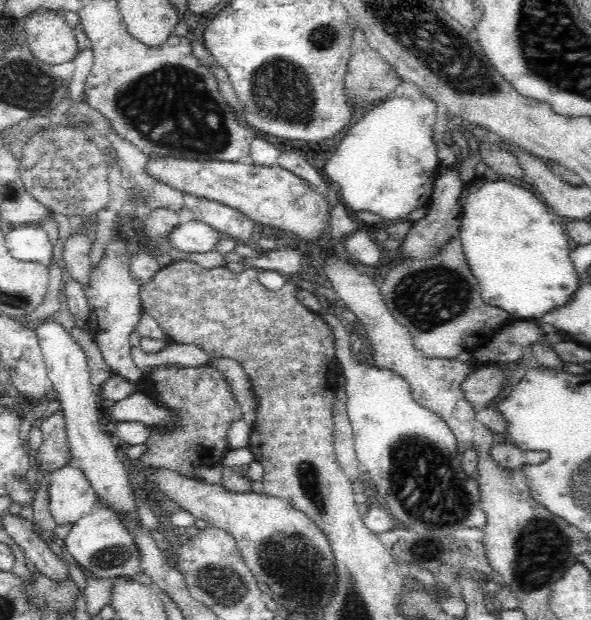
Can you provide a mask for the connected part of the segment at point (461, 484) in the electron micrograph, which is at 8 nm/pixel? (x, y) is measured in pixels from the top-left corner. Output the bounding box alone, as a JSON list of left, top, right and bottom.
[319,310,487,534]

